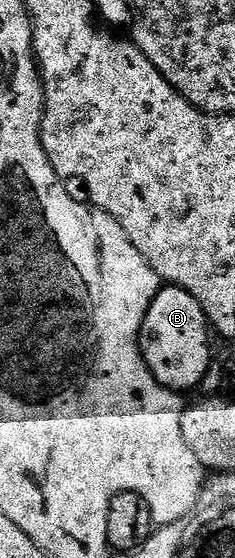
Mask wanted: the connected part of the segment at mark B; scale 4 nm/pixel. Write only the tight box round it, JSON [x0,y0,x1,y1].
[140,285,212,391]

